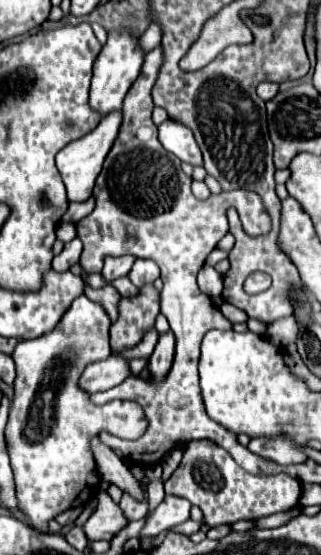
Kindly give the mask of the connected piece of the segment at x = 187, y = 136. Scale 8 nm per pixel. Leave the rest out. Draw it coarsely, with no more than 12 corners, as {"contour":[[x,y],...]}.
{"contour":[[158,125],[162,147],[180,161],[202,165],[200,147],[186,125]]}

